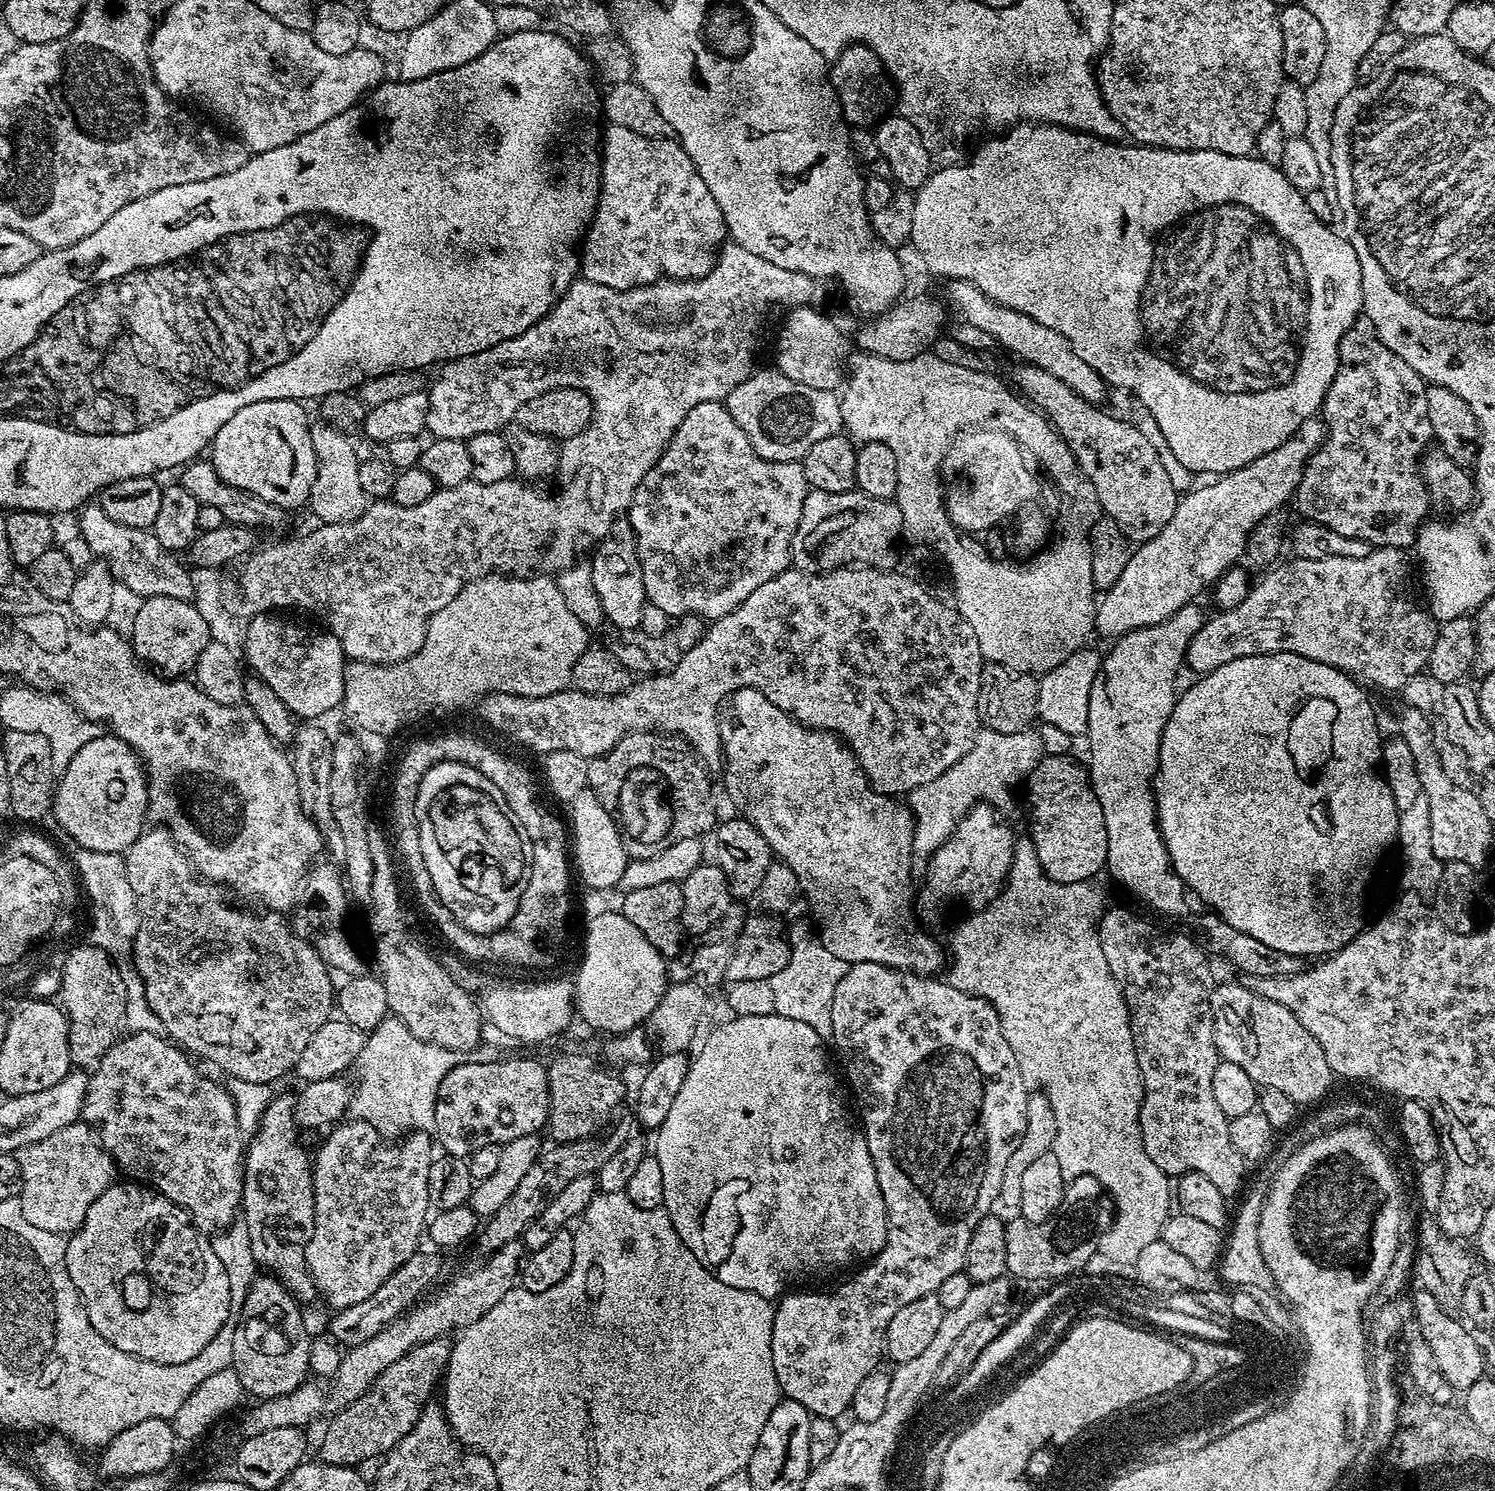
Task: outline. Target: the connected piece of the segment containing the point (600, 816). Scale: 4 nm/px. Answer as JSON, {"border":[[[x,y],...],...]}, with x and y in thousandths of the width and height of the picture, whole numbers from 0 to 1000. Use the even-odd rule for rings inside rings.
{"border":[[[392,530],[387,533],[387,535],[382,537],[381,542],[383,542],[381,563],[384,567],[384,582],[387,590],[389,588],[396,596],[411,596],[415,592],[416,584],[419,584],[421,575],[417,569],[417,565],[415,561],[415,557],[412,555],[411,549],[405,546],[405,541],[403,541],[399,532],[395,530]]]}

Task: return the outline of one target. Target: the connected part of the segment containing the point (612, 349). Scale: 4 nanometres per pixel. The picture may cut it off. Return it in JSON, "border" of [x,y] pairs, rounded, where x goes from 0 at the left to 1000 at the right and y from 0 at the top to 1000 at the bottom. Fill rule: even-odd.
{"border":[[[492,162],[485,163],[479,173],[479,178],[475,181],[476,188],[474,192],[467,192],[466,199],[429,199],[433,197],[432,195],[427,193],[427,201],[420,195],[411,195],[408,192],[400,192],[400,189],[395,189],[390,186],[383,188],[383,190],[372,201],[372,205],[364,211],[360,217],[355,219],[349,224],[341,227],[338,229],[333,229],[333,232],[328,232],[328,235],[322,235],[320,237],[310,239],[306,241],[299,242],[294,247],[292,256],[288,256],[286,261],[288,275],[285,275],[285,290],[287,293],[295,295],[304,294],[312,296],[317,291],[334,290],[343,284],[346,272],[356,266],[363,264],[365,262],[371,260],[386,260],[395,267],[396,270],[396,282],[384,294],[375,298],[375,313],[371,320],[371,324],[375,324],[375,330],[370,333],[363,333],[361,330],[355,330],[354,325],[350,321],[343,321],[336,323],[323,325],[319,322],[312,322],[309,326],[294,327],[290,333],[285,334],[282,339],[266,339],[259,335],[252,335],[247,337],[242,345],[234,350],[228,351],[214,351],[209,357],[201,359],[199,362],[193,362],[191,365],[182,365],[180,368],[175,367],[168,371],[160,379],[161,381],[161,402],[166,412],[179,412],[183,409],[193,409],[190,408],[201,408],[203,410],[211,410],[218,419],[219,423],[223,424],[227,429],[231,441],[233,443],[244,443],[245,445],[266,445],[268,443],[276,440],[282,433],[285,428],[285,423],[288,414],[296,409],[300,404],[304,404],[306,397],[308,397],[315,389],[321,389],[323,386],[330,385],[356,385],[363,382],[365,384],[372,385],[375,382],[386,378],[385,367],[390,362],[402,363],[409,354],[409,351],[417,347],[423,340],[423,335],[425,327],[432,321],[432,318],[440,310],[444,304],[444,300],[451,294],[454,286],[456,286],[456,280],[464,275],[464,272],[470,272],[470,270],[486,269],[488,262],[494,259],[494,256],[498,255],[506,246],[506,238],[508,236],[508,225],[511,223],[511,211],[516,207],[540,207],[548,205],[551,199],[552,191],[544,185],[540,185],[531,181],[523,181],[523,178],[518,178],[518,176],[512,176],[512,173],[507,173],[507,170],[502,170]],[[460,224],[463,224],[463,229],[459,229]]]}

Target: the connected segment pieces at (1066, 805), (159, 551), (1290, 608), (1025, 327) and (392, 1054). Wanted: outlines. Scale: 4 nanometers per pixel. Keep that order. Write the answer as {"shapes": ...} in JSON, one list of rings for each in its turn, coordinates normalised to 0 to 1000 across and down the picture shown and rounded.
{"shapes":[[[[699,506],[690,516],[685,526],[686,530],[689,542],[689,559],[688,561],[692,567],[692,572],[694,573],[695,579],[698,586],[704,591],[710,592],[712,594],[722,591],[727,592],[732,590],[732,588],[735,584],[737,585],[740,580],[742,563],[740,560],[737,541],[735,540],[734,533],[732,533],[727,516],[723,512],[722,513],[713,507]]],[[[66,338],[57,339],[53,343],[52,358],[59,366],[60,371],[72,378],[77,390],[99,402],[100,400],[119,401],[127,404],[130,402],[130,393],[128,383],[118,372],[112,370],[100,355],[80,352],[71,346]]],[[[920,368],[916,372],[914,372],[914,374],[898,374],[897,373],[888,373],[886,376],[862,374],[860,378],[858,378],[858,377],[854,378],[850,382],[845,384],[846,386],[843,388],[843,392],[838,391],[835,394],[835,400],[831,404],[825,408],[814,410],[813,411],[814,413],[809,412],[806,415],[801,425],[799,425],[799,428],[796,428],[796,432],[792,439],[794,447],[797,447],[800,452],[805,452],[815,449],[815,447],[820,447],[820,444],[825,444],[825,441],[846,440],[850,437],[865,437],[869,440],[897,448],[902,453],[909,455],[913,459],[918,459],[920,461],[926,461],[927,463],[932,464],[932,465],[936,465],[943,455],[953,450],[957,441],[957,436],[959,433],[962,423],[962,416],[958,414],[957,410],[951,403],[950,405],[947,403],[947,400],[944,398],[944,392],[942,390],[942,376],[939,373],[941,372],[936,368]]],[[[637,188],[633,192],[634,192],[633,197],[635,201],[633,203],[635,205],[637,204],[642,209],[641,213],[660,223],[661,225],[665,225],[671,235],[673,234],[680,237],[680,241],[702,249],[727,269],[734,271],[739,268],[741,259],[738,254],[730,245],[721,239],[720,236],[716,232],[715,228],[709,222],[702,221],[702,219],[692,216],[690,213],[682,209],[665,203],[656,193],[647,188]]],[[[260,680],[250,691],[245,693],[242,706],[239,707],[237,714],[239,724],[234,732],[234,746],[237,751],[249,754],[252,751],[260,751],[260,757],[262,759],[272,760],[274,758],[286,758],[290,755],[290,742],[293,728],[296,723],[304,714],[308,713],[307,705],[296,703],[289,700],[277,693],[270,687],[265,681]]]]}

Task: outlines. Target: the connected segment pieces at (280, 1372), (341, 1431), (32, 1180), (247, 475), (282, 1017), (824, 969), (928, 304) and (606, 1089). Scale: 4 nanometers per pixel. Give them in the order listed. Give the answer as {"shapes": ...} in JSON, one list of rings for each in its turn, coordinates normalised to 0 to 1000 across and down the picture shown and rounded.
{"shapes":[[[[174,854],[169,858],[163,875],[159,878],[154,917],[159,922],[164,934],[167,937],[171,936],[169,938],[172,940],[194,935],[207,925],[209,897],[206,896],[200,876],[199,870],[188,858],[181,854]]],[[[300,897],[282,900],[266,911],[266,913],[261,913],[246,933],[219,953],[213,979],[223,983],[241,983],[245,979],[259,977],[266,966],[277,959],[284,942],[290,938],[289,933],[292,933],[302,910],[302,903],[303,899]]],[[[56,753],[13,771],[12,777],[15,785],[12,804],[17,820],[41,828],[47,828],[55,822],[58,812],[63,809],[66,801],[71,799],[79,789],[74,774],[67,767],[65,760]]],[[[179,268],[162,272],[142,294],[140,308],[146,321],[191,342],[205,339],[211,320],[211,308],[207,296],[207,281],[203,274],[199,268]]],[[[109,554],[94,558],[82,575],[83,588],[90,594],[94,608],[94,623],[88,633],[88,643],[100,679],[107,683],[109,691],[120,702],[127,707],[132,706],[148,716],[151,722],[181,728],[182,724],[195,720],[202,704],[205,704],[205,699],[223,679],[223,655],[213,643],[210,634],[196,624],[187,611],[171,614],[157,609],[150,602],[148,594],[132,587],[123,569]]],[[[535,620],[533,622],[526,623],[527,645],[524,651],[518,653],[516,657],[518,679],[531,683],[531,685],[539,685],[542,691],[546,692],[549,696],[554,696],[557,693],[555,675],[558,675],[558,664],[561,664],[561,659],[563,659],[568,647],[565,647],[563,643],[558,643],[558,640],[553,637],[548,627],[541,622]]],[[[613,199],[608,204],[600,203],[594,209],[584,212],[573,223],[573,231],[576,237],[587,240],[595,240],[598,243],[606,243],[612,239],[617,239],[624,229],[632,222],[632,205],[621,199]]],[[[377,706],[375,708],[371,709],[369,712],[366,712],[365,716],[367,718],[365,757],[366,759],[369,759],[369,764],[371,767],[378,767],[399,761],[410,751],[409,745],[417,738],[417,726],[411,720],[401,716],[395,709],[390,708],[388,706]]]]}

